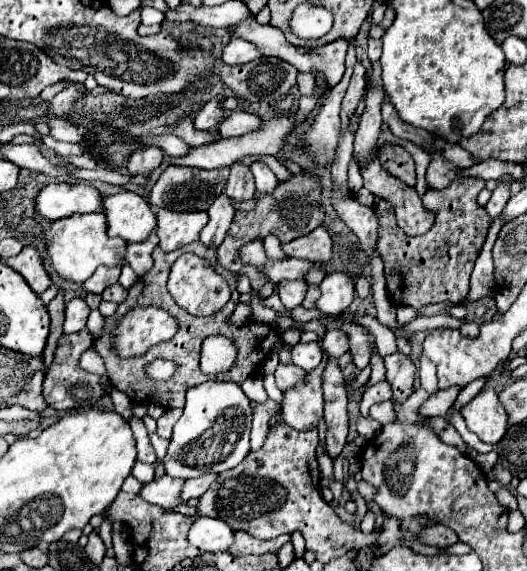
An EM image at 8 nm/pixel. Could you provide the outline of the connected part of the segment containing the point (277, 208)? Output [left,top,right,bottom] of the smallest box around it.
[217,174,325,290]

